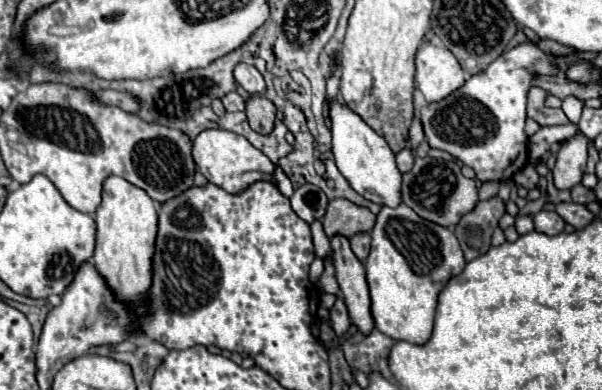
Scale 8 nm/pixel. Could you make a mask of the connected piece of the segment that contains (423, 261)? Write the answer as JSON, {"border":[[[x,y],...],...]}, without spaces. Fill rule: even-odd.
{"border":[[[404,203],[398,209],[382,207],[372,229],[372,249],[364,263],[376,329],[394,341],[424,345],[432,337],[434,309],[446,283],[462,273],[466,261],[450,229],[422,221]]]}

